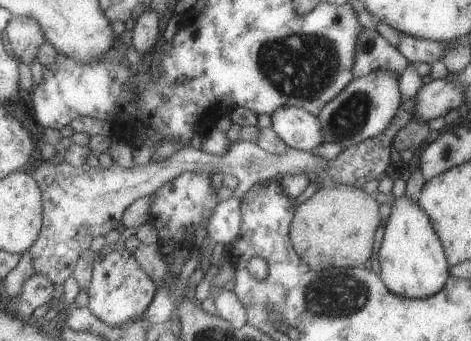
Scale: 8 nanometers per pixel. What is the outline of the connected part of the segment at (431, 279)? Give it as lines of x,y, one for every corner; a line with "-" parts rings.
407,196
395,199
390,216
384,225
384,234
377,251
380,263
380,280
396,296
426,298
435,295
450,276
444,249
429,218

